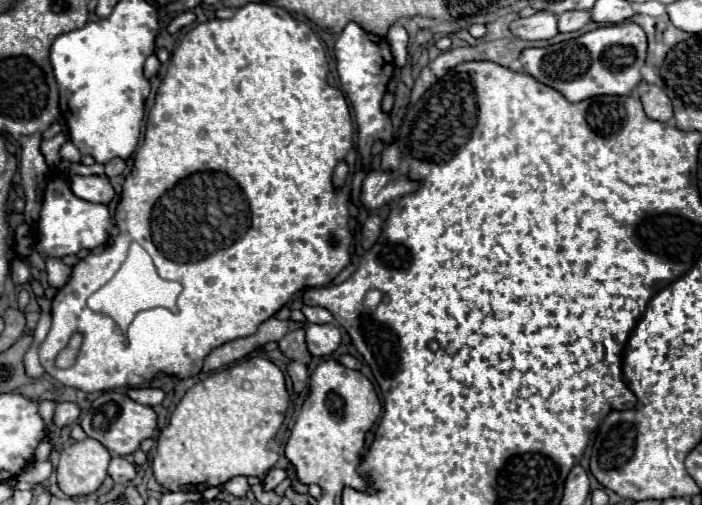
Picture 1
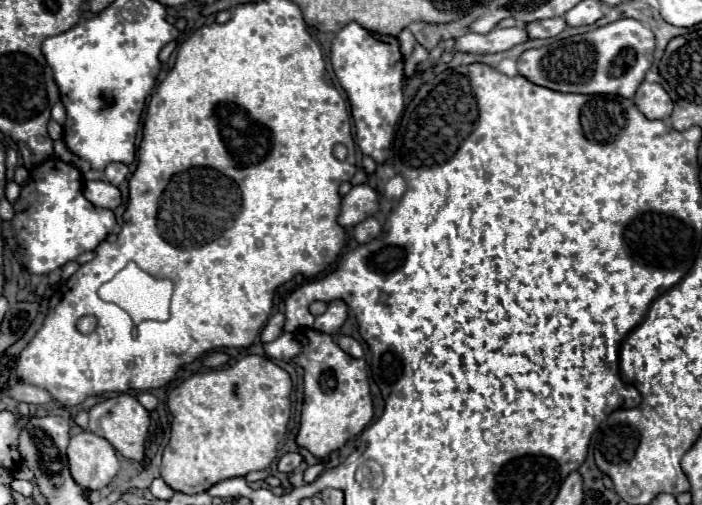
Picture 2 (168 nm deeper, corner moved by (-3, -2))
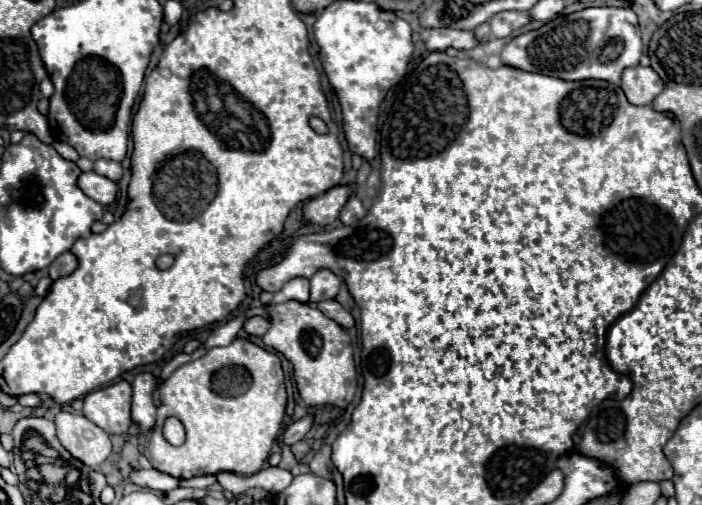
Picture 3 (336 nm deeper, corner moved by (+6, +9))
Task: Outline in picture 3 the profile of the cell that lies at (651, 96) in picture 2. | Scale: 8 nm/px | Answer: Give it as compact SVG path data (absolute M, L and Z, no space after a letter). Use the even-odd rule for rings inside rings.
M634 66L624 70L622 90L630 104L648 106L664 90L664 82L650 66Z

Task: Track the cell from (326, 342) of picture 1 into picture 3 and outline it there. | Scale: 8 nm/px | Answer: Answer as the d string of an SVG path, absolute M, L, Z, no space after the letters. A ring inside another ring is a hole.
M320 270L310 278L310 304L318 304L322 300L334 300L340 290L340 278L330 270Z

